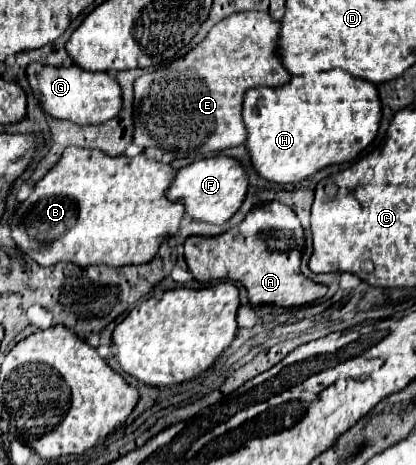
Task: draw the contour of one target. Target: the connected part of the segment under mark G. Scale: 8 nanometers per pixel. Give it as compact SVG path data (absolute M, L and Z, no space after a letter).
M31 63L27 67L27 81L31 91L39 95L39 103L53 119L73 121L77 125L97 125L117 117L121 109L121 89L109 73L83 71L77 65L51 67L43 63Z

